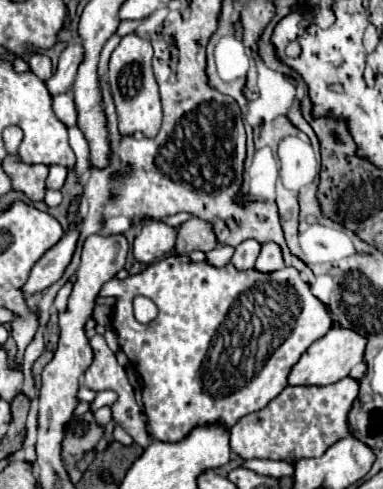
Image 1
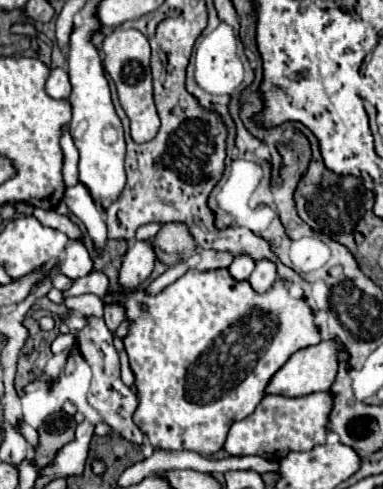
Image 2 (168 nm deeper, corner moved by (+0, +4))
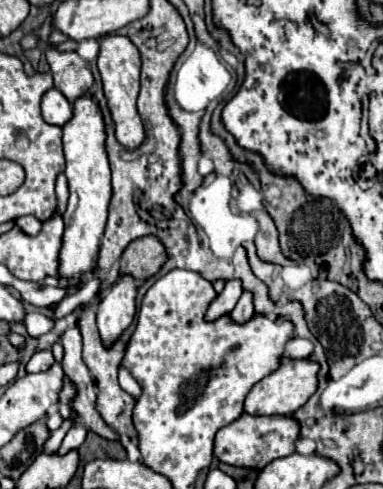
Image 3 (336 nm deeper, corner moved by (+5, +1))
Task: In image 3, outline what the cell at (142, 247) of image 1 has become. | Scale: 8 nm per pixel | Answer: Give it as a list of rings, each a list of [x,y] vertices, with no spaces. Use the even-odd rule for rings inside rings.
[[[128,275],[118,277],[98,305],[98,331],[102,345],[110,349],[118,337],[132,325],[136,313],[136,287]]]

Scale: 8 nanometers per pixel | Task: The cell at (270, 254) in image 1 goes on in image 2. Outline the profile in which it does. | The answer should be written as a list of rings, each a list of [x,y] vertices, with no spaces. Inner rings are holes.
[[[263,258],[263,260],[257,262],[255,270],[251,272],[249,282],[251,282],[255,292],[267,292],[271,288],[275,278],[277,278],[277,266],[275,266],[275,262]]]

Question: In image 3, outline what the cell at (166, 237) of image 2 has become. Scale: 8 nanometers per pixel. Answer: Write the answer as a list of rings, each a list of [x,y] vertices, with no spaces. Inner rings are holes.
[[[152,235],[144,239],[132,241],[122,257],[120,257],[120,275],[132,275],[136,281],[144,281],[160,271],[164,263],[164,247],[152,239]]]

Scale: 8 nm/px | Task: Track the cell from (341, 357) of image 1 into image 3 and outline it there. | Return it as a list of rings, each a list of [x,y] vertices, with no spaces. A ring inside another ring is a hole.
[[[284,359],[276,371],[260,379],[244,401],[244,413],[248,415],[292,415],[300,409],[318,387],[318,367],[308,359]]]

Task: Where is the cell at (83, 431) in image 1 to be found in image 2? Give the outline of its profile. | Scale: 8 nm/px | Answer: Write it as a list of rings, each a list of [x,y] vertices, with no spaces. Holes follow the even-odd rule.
[[[55,412],[51,414],[37,430],[39,430],[39,448],[35,450],[35,464],[37,468],[49,466],[57,452],[69,444],[71,440],[75,440],[75,428],[77,422],[73,416],[69,416],[67,412]]]

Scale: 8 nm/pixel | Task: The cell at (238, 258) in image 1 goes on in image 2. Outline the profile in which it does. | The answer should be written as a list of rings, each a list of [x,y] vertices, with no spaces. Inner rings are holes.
[[[237,254],[229,266],[229,274],[235,280],[245,280],[255,268],[255,260],[249,254]]]

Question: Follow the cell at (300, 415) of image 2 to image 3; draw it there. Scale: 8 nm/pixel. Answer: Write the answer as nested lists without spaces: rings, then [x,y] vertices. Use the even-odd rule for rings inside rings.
[[[240,415],[234,423],[222,427],[214,439],[214,455],[228,465],[246,467],[246,469],[262,469],[274,459],[286,457],[294,451],[294,443],[300,435],[300,427],[292,417],[254,417]]]

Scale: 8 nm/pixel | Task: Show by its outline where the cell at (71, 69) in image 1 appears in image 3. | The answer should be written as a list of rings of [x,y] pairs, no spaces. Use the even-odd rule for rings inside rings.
[[[50,89],[42,99],[42,117],[50,125],[64,127],[72,119],[72,105],[60,95],[60,91]]]

